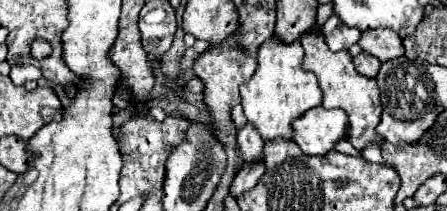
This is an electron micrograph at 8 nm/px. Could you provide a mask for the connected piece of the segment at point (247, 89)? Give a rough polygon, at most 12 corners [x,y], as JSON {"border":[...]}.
{"border":[[299,40],[261,44],[239,88],[261,138],[293,138],[293,120],[321,106]]}

